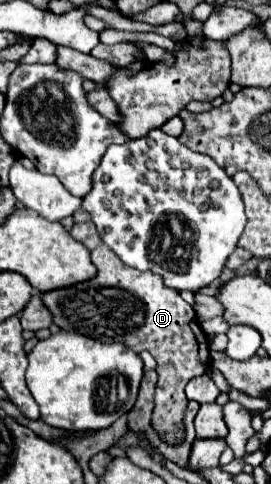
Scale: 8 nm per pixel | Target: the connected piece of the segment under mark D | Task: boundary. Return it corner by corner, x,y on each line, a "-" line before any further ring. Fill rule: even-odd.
93,222
75,224
71,236
89,248
91,260
97,268
97,274
75,286
41,292
41,300
51,310
53,322
65,332
77,332
99,342
121,342
133,352
149,350
157,360
159,384
155,392
155,410
153,410
153,428
163,436
165,442
175,444
183,438
183,412
187,406
185,384
205,374
209,368
209,348
203,340
197,338
199,324
195,320
195,310
187,304
177,290
163,286
163,278
153,272
139,272
135,268
119,262
119,256
107,248
-
195,320
195,332
191,322

